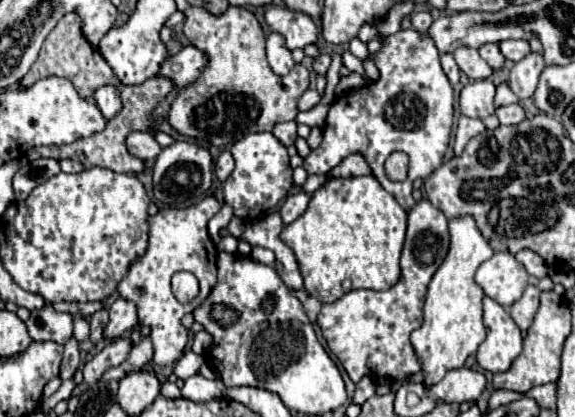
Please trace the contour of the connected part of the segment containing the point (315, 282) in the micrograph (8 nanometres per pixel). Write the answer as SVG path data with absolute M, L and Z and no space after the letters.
M367 175L327 181L327 185L323 185L311 195L307 211L297 221L285 225L281 239L293 249L297 257L305 281L305 291L321 303L333 303L353 289L385 291L399 281L399 257L405 241L405 229L407 211L395 201L391 193L381 187L381 183L373 175Z

